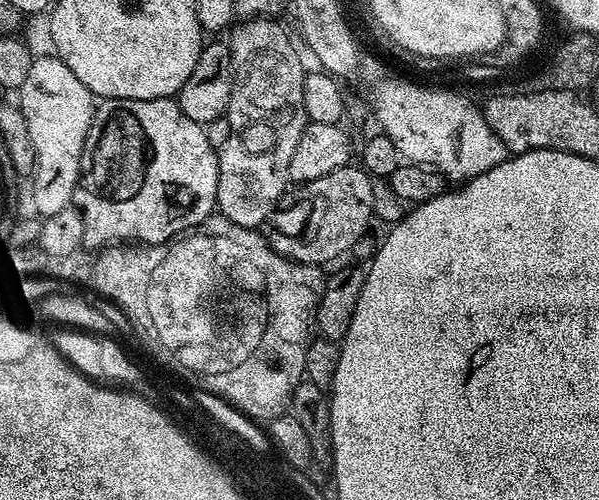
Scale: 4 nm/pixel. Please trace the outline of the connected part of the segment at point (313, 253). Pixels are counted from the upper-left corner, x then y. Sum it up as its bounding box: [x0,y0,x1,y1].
[269,165,373,265]

